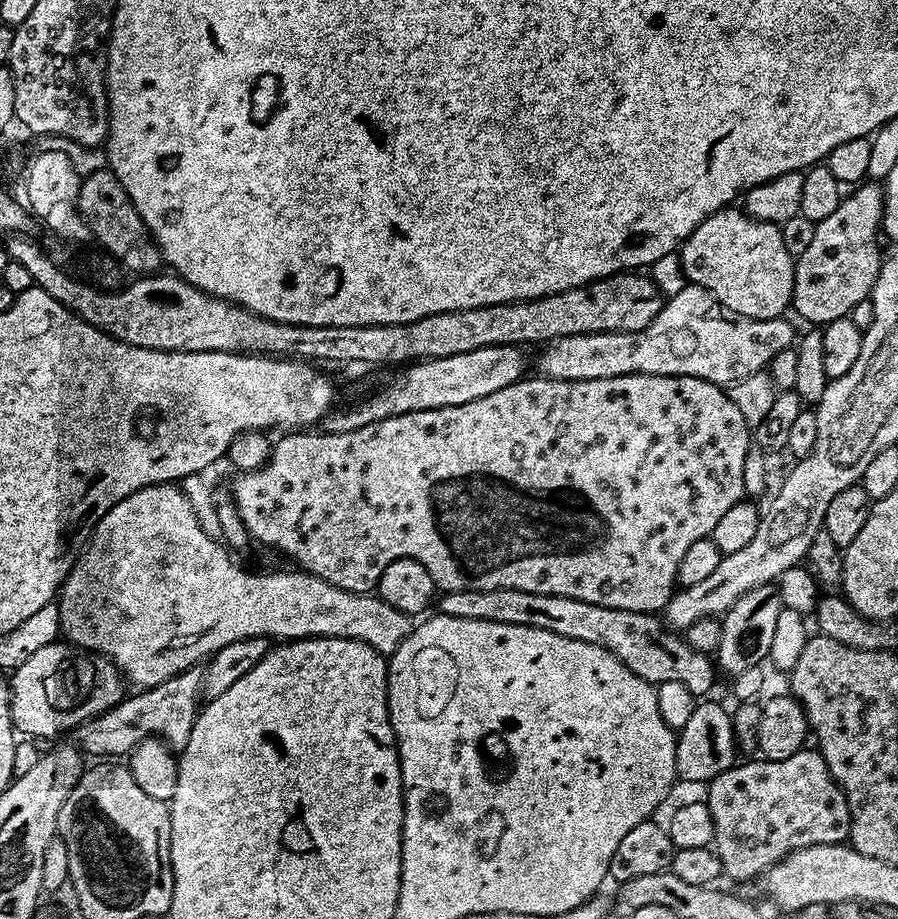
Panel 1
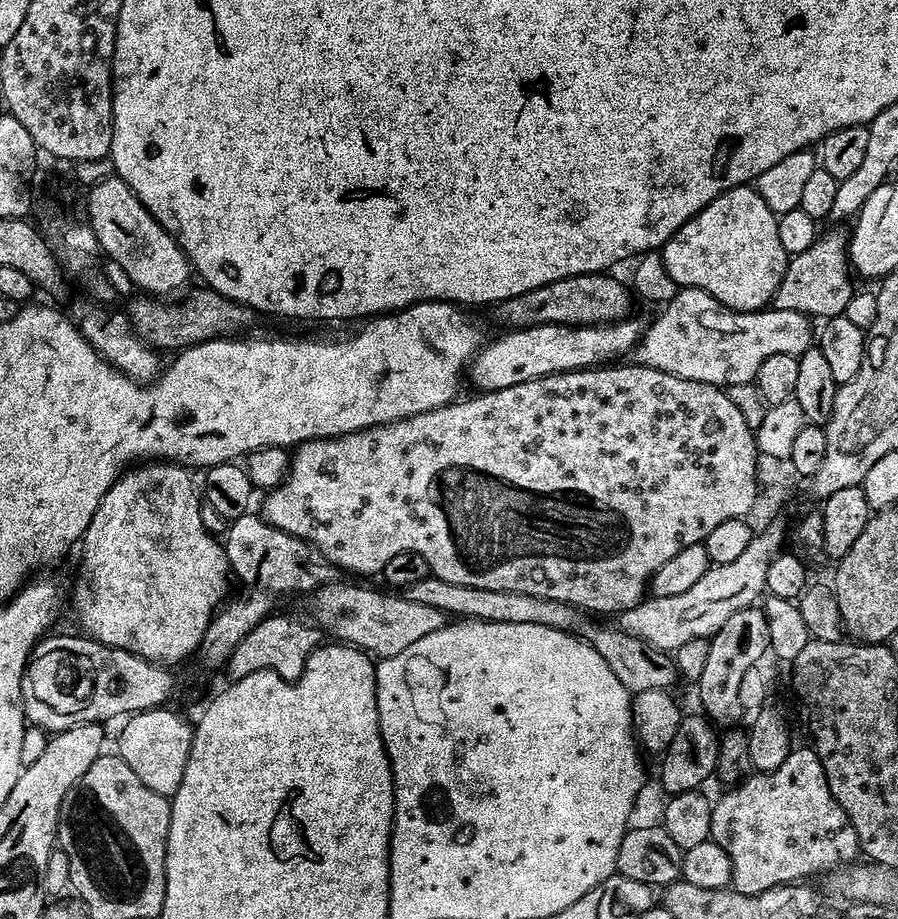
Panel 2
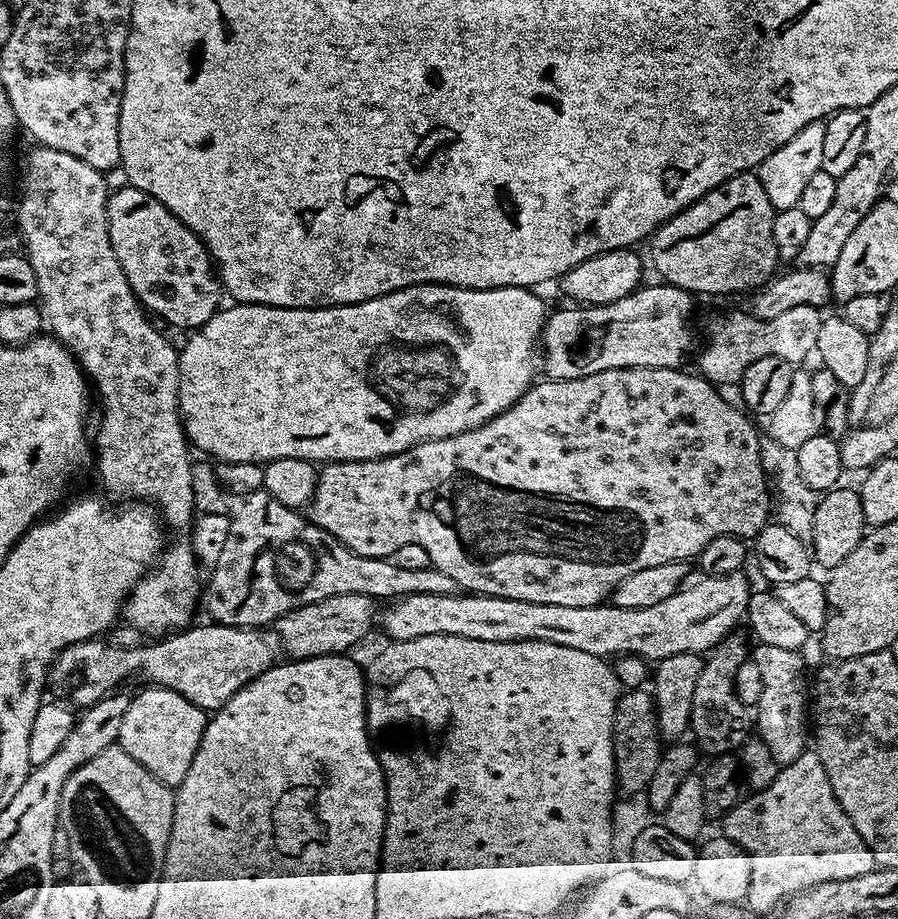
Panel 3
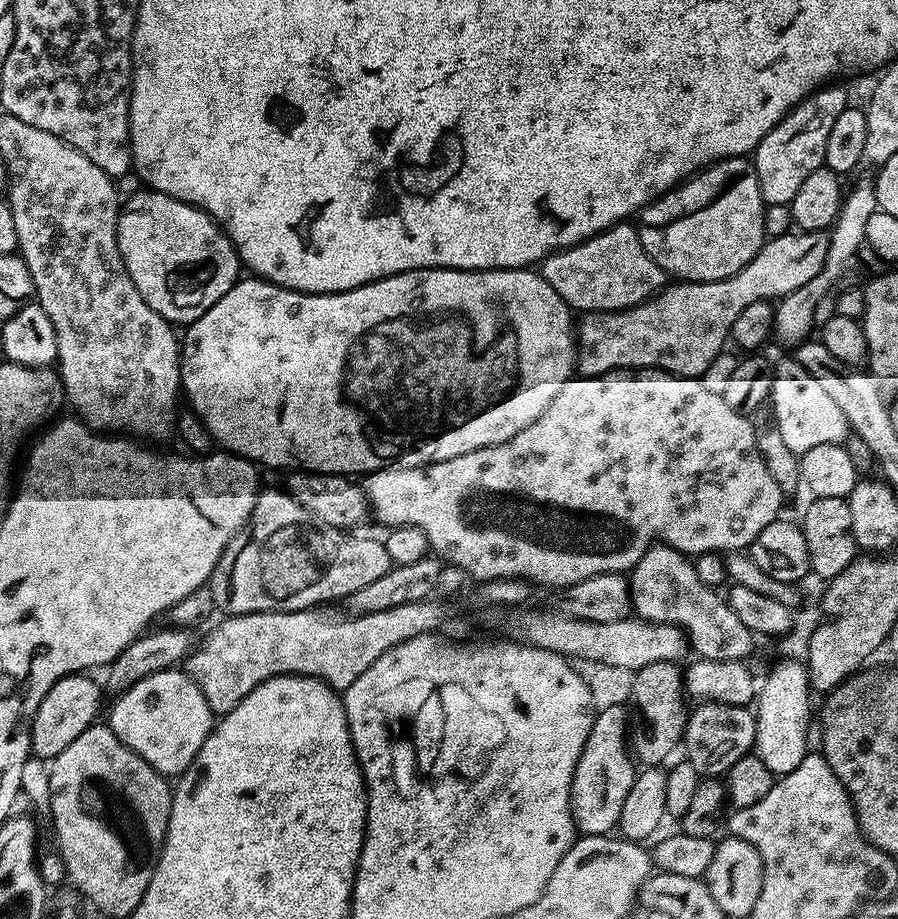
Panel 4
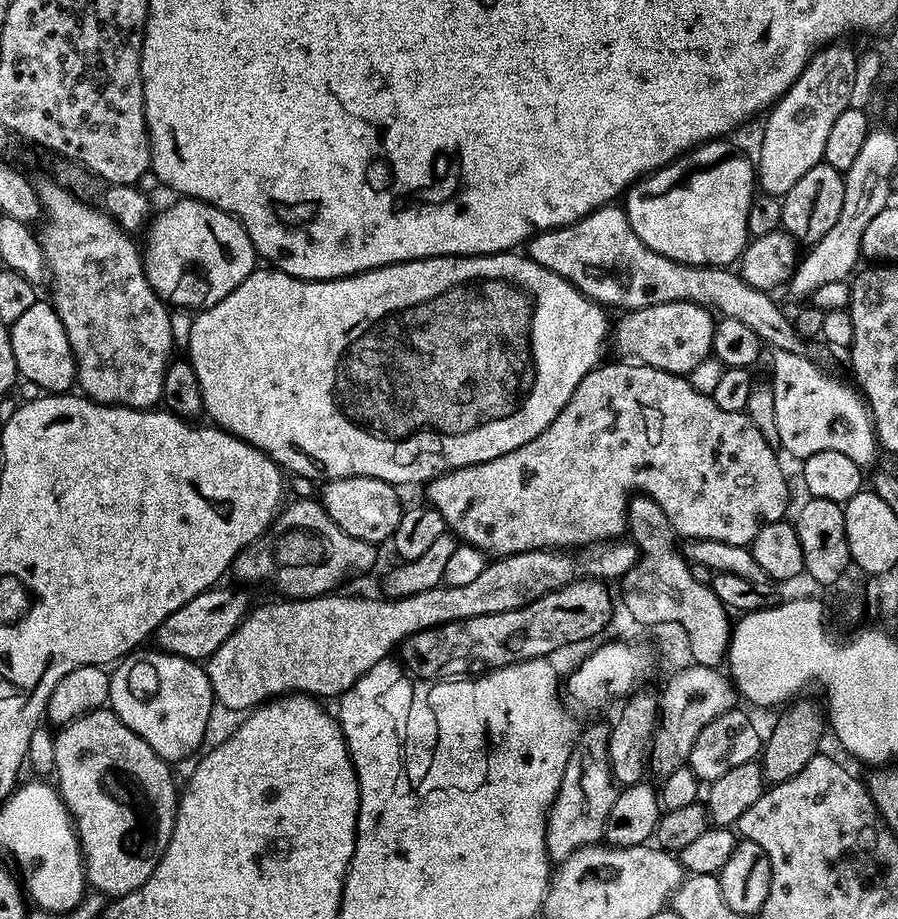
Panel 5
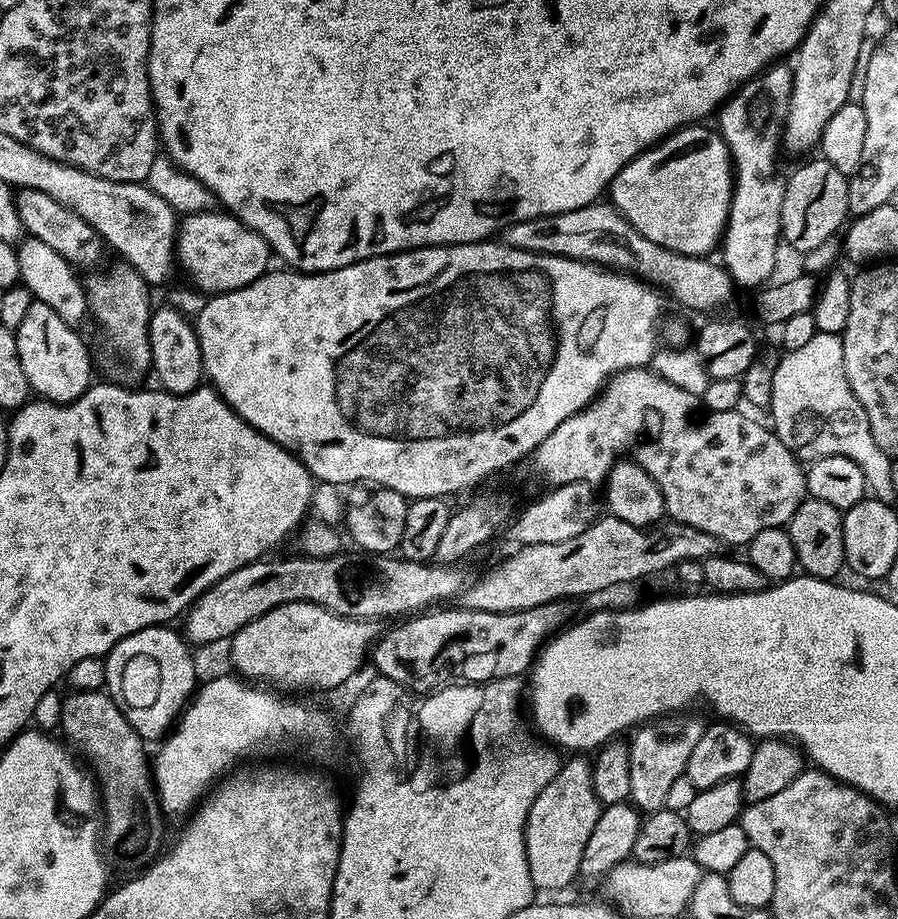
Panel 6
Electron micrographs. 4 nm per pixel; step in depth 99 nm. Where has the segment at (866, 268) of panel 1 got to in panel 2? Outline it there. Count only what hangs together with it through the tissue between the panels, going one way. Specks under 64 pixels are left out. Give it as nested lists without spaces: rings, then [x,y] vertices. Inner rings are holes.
[[[828,232],[821,235],[802,254],[789,259],[778,290],[772,296],[771,307],[778,310],[802,312],[809,318],[827,318],[838,316],[846,310],[854,291],[853,273],[848,263],[848,236],[840,232]]]

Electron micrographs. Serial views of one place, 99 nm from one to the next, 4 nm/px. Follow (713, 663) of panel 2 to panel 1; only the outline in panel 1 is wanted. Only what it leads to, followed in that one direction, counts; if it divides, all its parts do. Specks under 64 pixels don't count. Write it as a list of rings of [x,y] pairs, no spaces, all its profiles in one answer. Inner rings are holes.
[[[763,584],[742,594],[742,598],[738,598],[734,606],[723,613],[720,625],[722,638],[714,653],[721,673],[729,672],[729,677],[734,678],[742,674],[742,670],[750,670],[750,666],[763,665],[768,660],[770,641],[774,638],[774,625],[778,622],[781,607],[779,591],[772,584]]]

